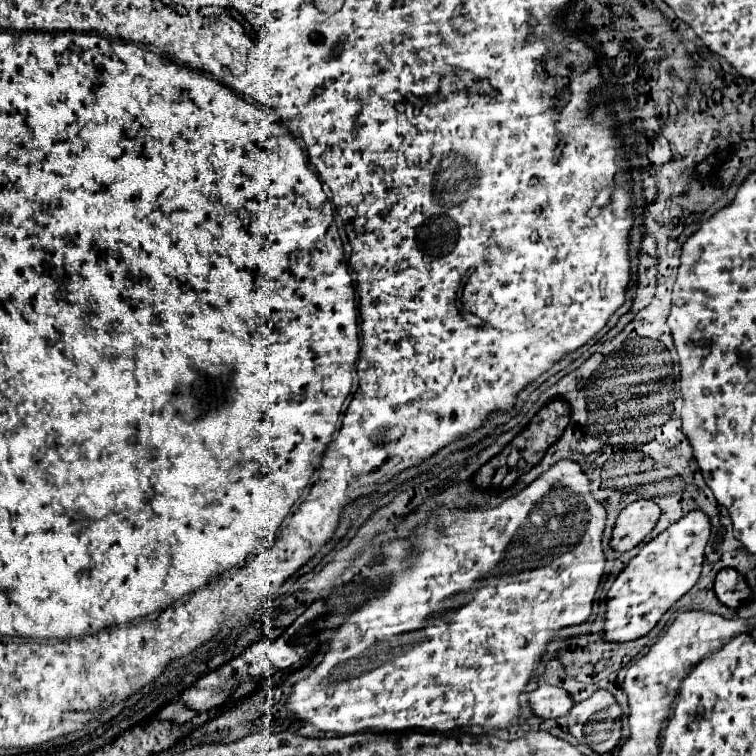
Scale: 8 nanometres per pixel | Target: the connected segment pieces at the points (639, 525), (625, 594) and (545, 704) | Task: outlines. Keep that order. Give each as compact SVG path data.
M638 499L624 507L612 531L612 549L624 553L636 547L656 527L660 507L652 499Z
M694 509L648 541L640 553L630 559L626 569L616 577L608 591L604 627L608 641L632 641L648 635L660 617L672 607L672 603L694 587L702 571L710 527L710 517L704 511Z
M540 683L540 687L530 693L528 701L530 701L532 711L544 719L564 717L570 713L570 709L574 705L568 691L554 687L554 685L548 685L548 683Z

